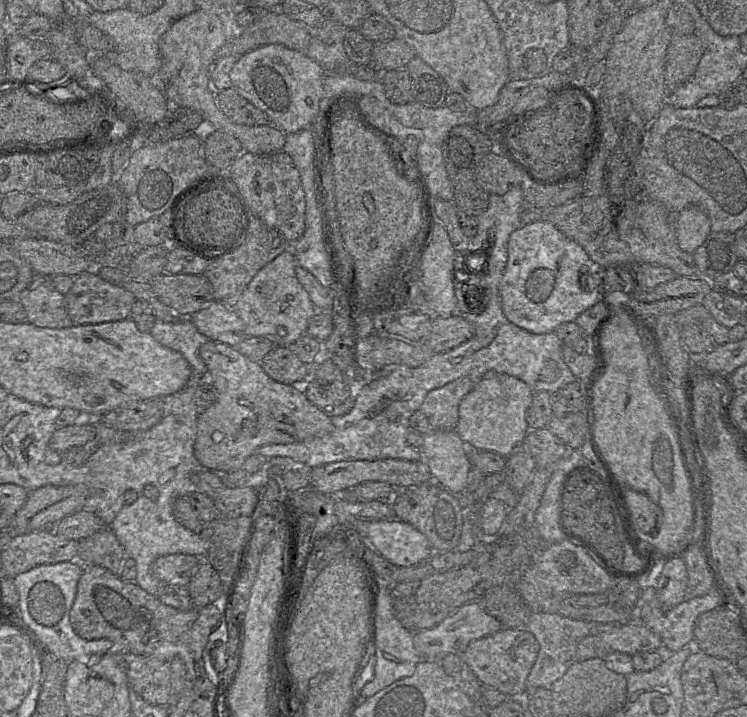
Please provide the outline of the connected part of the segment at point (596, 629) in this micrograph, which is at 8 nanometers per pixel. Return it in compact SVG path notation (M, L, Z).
M532 613L526 629L530 631L539 643L537 659L526 679L526 689L537 687L550 688L560 679L568 668L576 662L576 650L578 643L585 637L608 630L611 625L605 623L594 623L583 620L574 620L560 614Z

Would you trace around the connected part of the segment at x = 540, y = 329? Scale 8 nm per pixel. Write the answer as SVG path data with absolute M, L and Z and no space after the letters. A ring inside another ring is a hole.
M540 220L522 225L519 229L511 233L508 241L508 261L499 286L503 312L510 322L529 332L535 334L554 332L560 324L575 321L582 312L601 301L604 296L603 271L604 269L598 263L594 262L579 244L566 237L549 221Z

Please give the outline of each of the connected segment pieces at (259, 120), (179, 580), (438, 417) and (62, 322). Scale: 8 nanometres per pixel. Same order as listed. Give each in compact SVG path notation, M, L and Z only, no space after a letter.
M233 87L216 91L215 95L217 106L232 122L247 126L276 127L265 112L239 95Z
M170 554L158 557L153 565L153 574L163 583L187 587L200 558L189 554Z
M461 377L440 388L431 390L425 397L421 410L433 429L456 431L459 421L459 404L474 387L477 380Z
M33 273L33 276L24 290L18 295L19 302L27 314L27 322L39 327L65 328L73 324L69 317L65 296L61 294L47 274Z

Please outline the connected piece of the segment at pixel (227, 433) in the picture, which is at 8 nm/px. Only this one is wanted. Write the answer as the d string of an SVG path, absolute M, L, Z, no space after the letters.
M210 340L201 346L200 356L206 364L208 379L218 392L217 401L200 410L197 419L194 454L205 468L227 474L242 468L245 460L263 445L300 442L334 430L331 417L307 399L301 385L289 385L274 380L265 372L260 362L249 359L235 347Z

